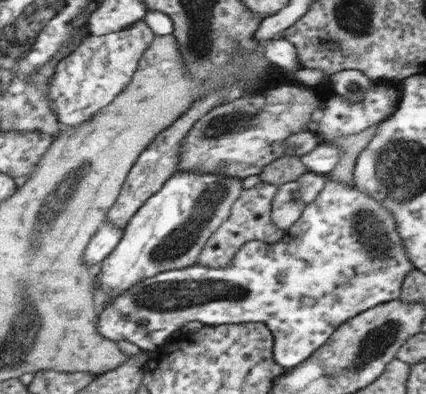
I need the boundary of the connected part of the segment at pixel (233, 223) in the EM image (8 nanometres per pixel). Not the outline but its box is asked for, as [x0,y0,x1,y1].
[199,182,286,267]

